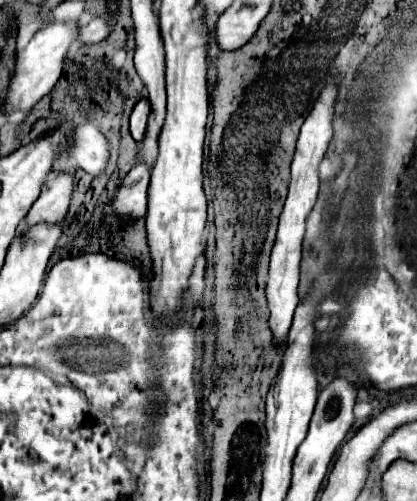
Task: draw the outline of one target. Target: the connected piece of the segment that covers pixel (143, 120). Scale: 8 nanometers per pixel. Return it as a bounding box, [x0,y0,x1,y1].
[130,99,152,141]

